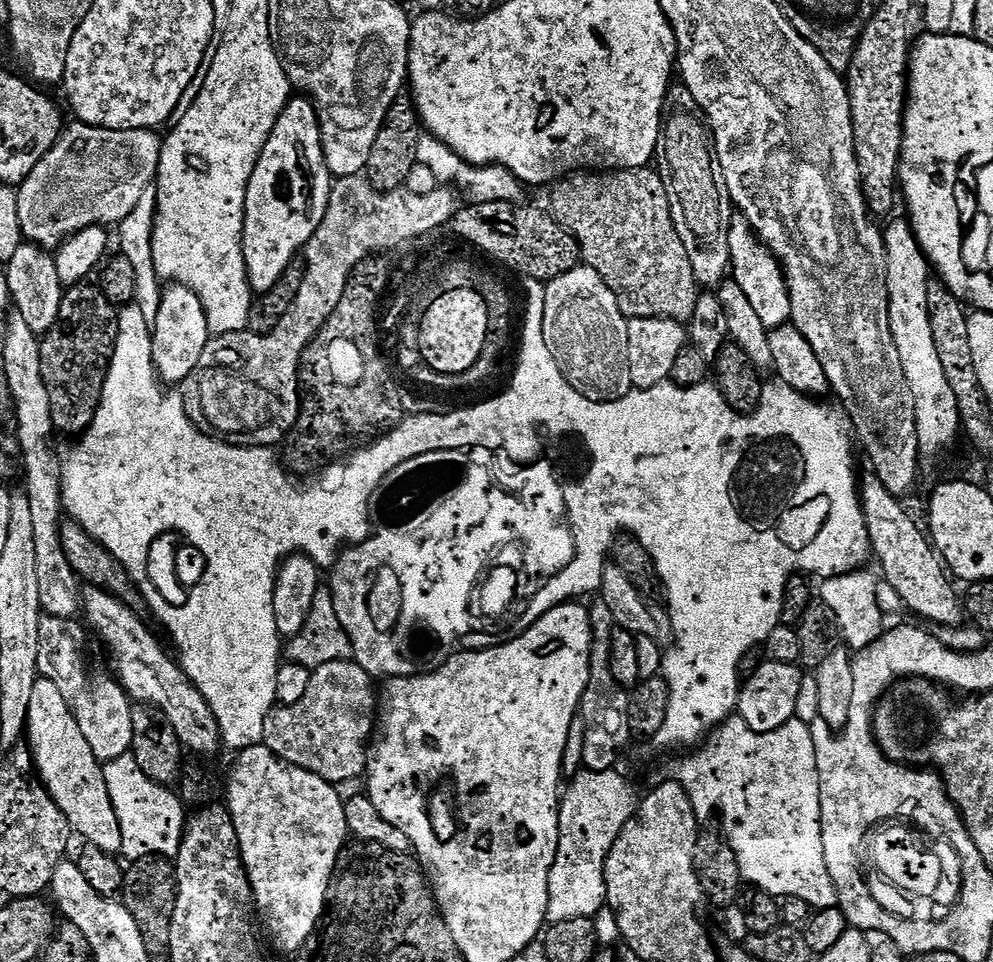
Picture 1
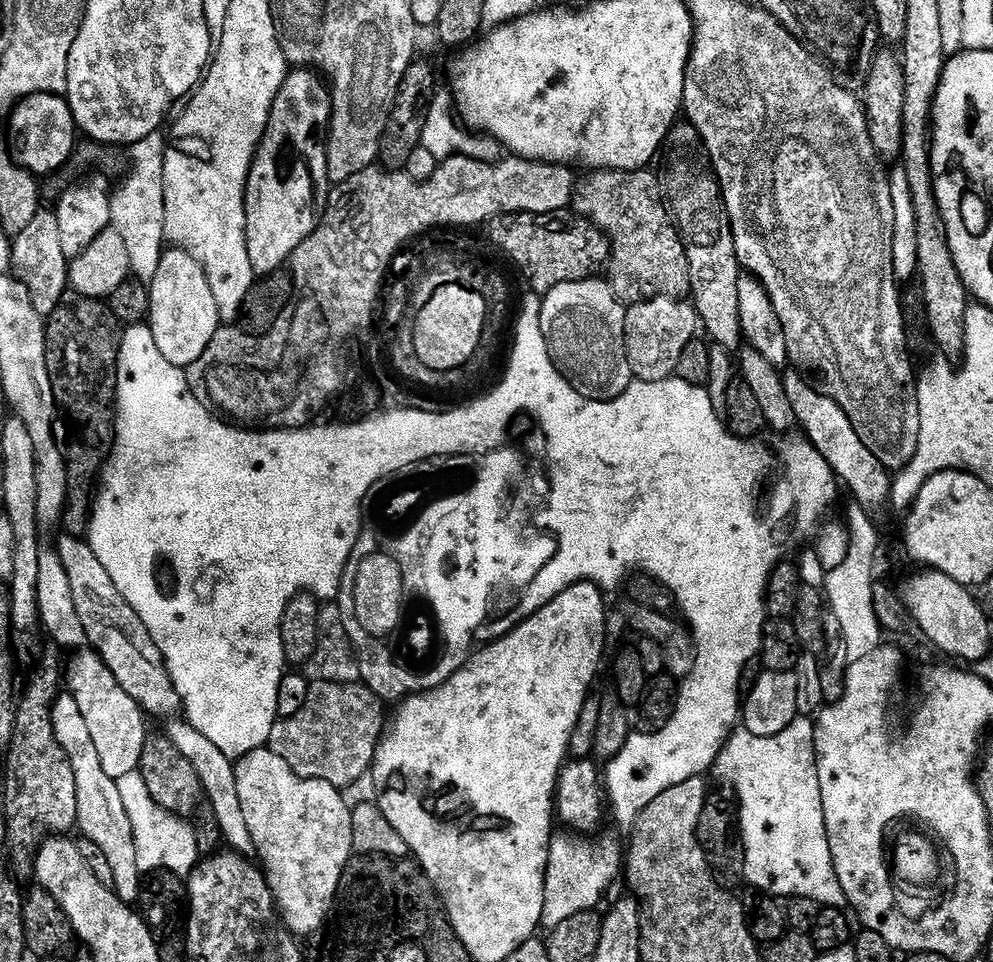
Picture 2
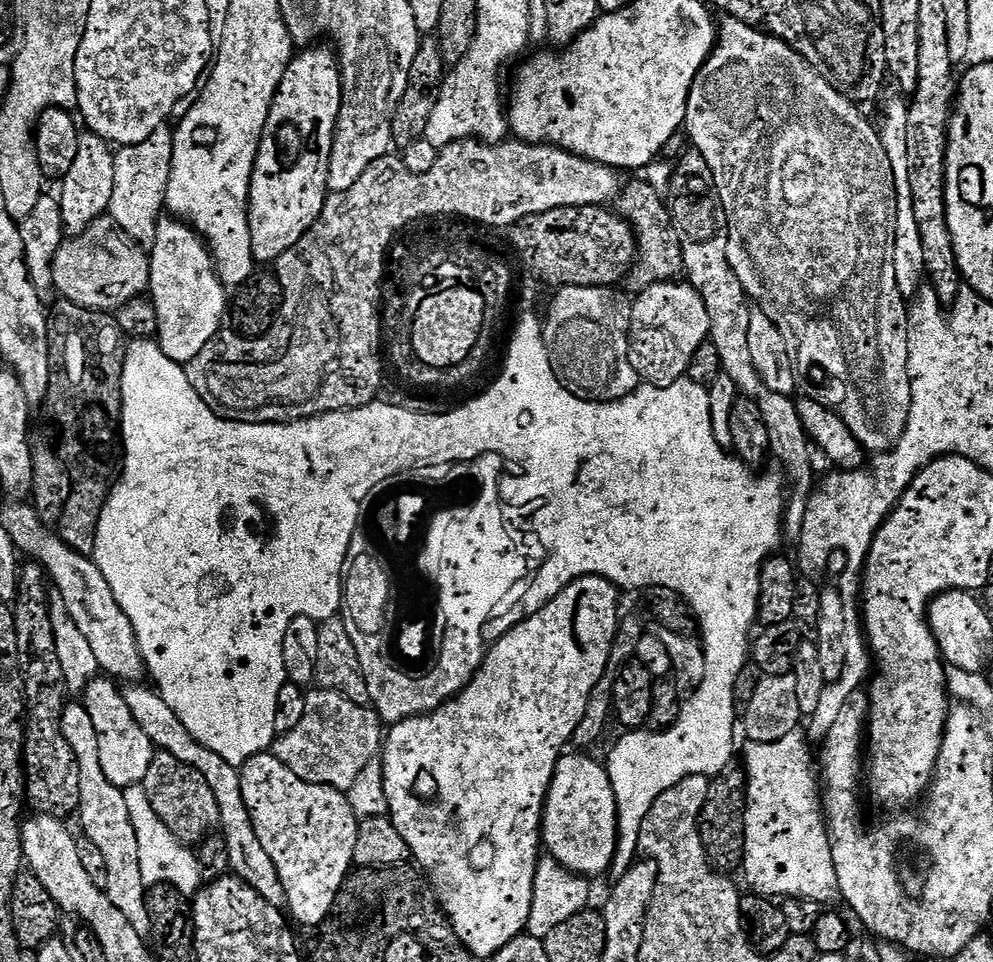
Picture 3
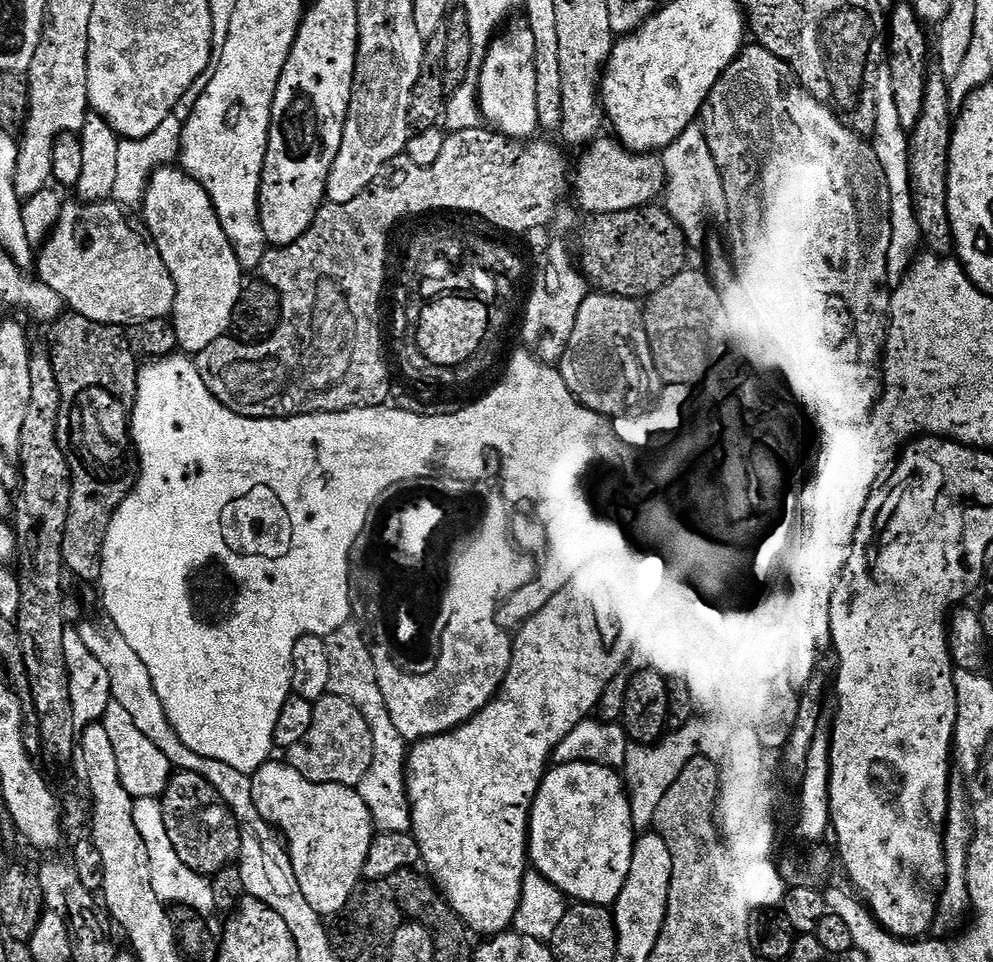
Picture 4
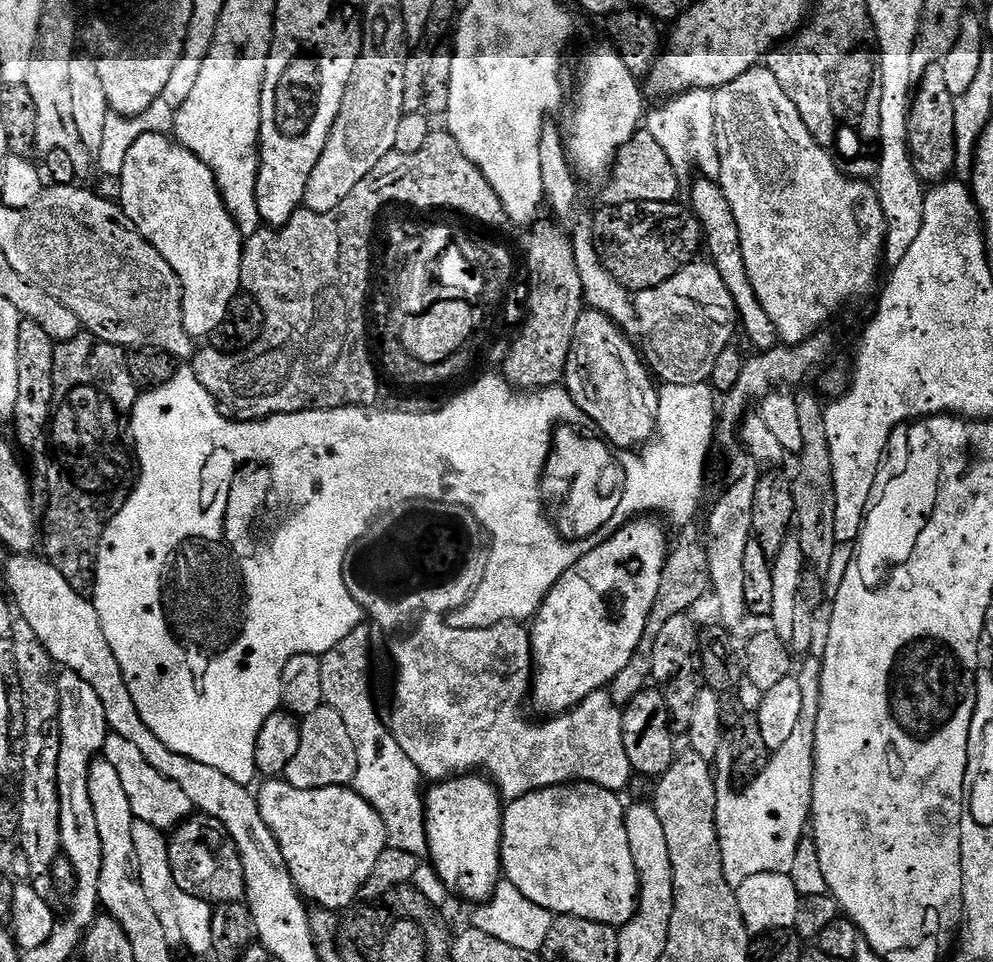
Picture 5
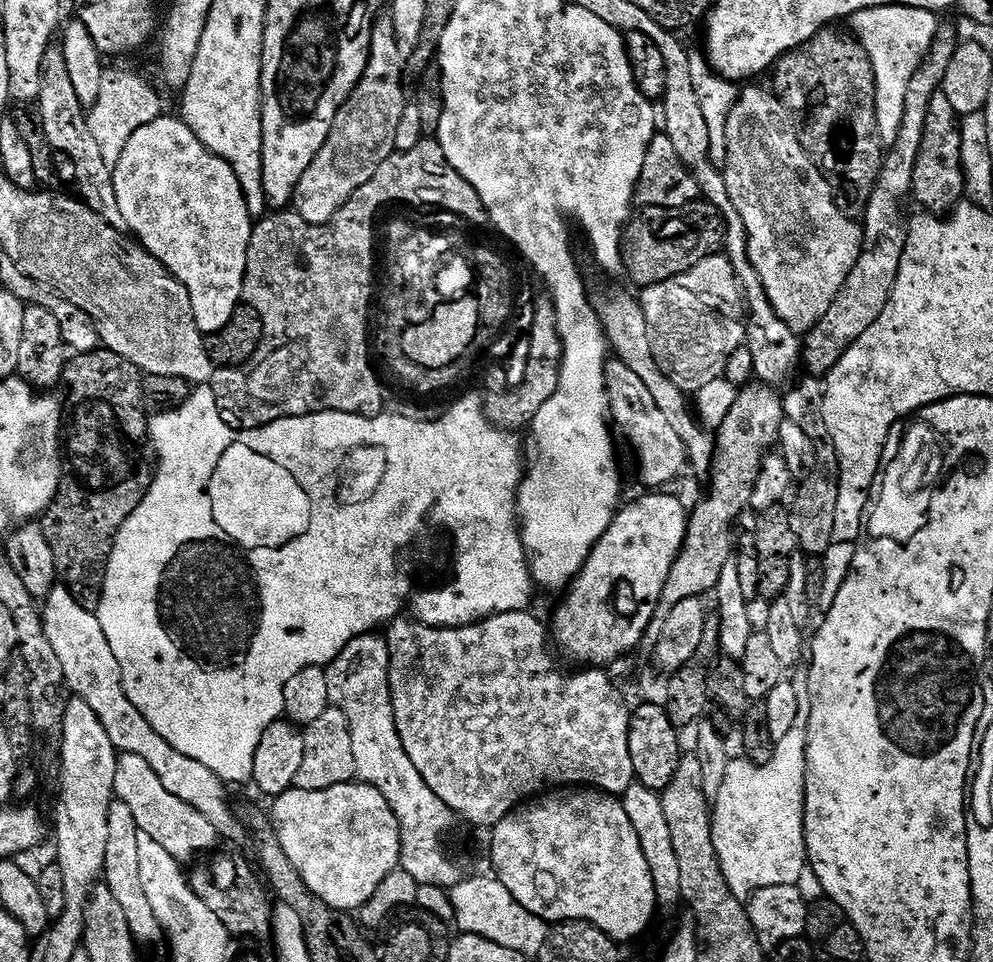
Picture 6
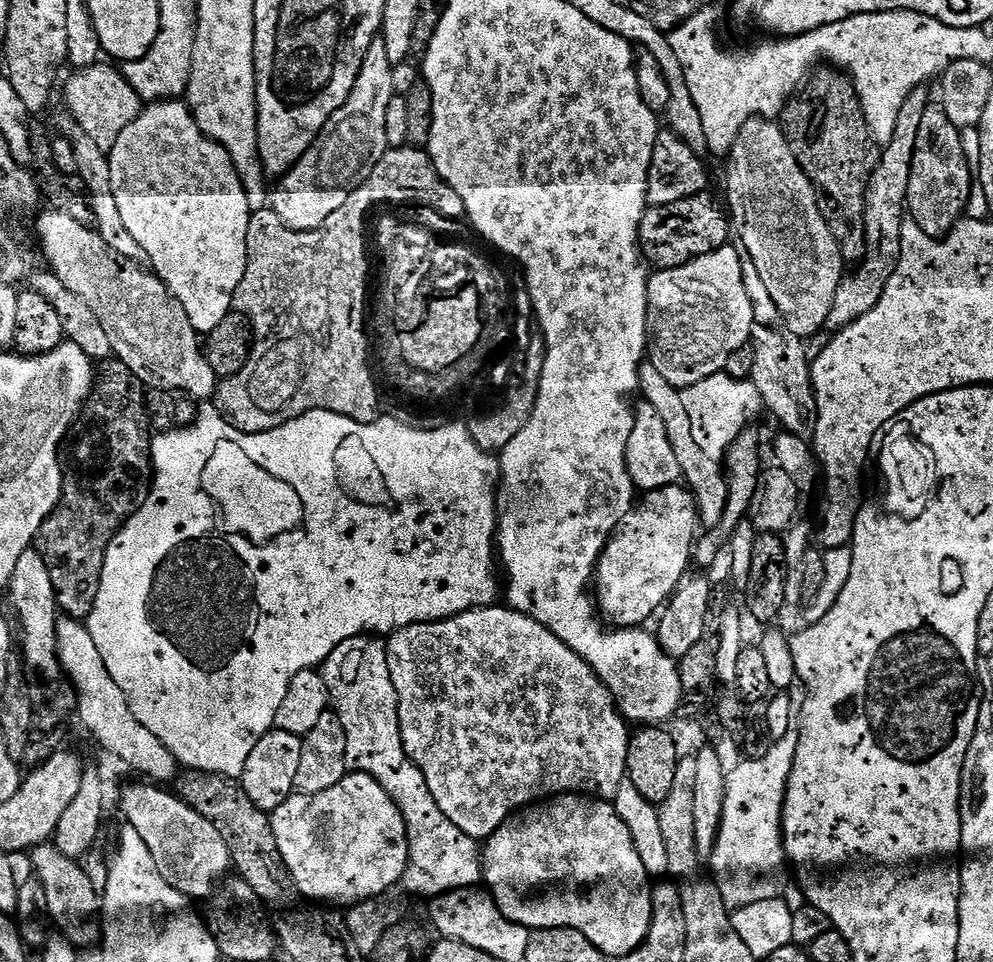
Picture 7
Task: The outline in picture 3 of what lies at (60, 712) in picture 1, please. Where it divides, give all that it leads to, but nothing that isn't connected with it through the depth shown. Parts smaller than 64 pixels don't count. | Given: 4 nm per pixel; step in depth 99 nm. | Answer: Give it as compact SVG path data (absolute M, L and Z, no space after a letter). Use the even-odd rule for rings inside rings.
M65 703L60 714L60 729L70 742L70 750L78 762L80 771L80 807L78 817L84 827L83 835L98 846L106 862L107 894L110 902L122 910L130 926L140 936L147 937L152 931L146 903L146 885L142 878L142 862L138 862L138 834L134 834L134 822L130 822L130 810L126 810L124 789L114 786L110 778L102 771L102 758L98 758L98 733L94 731L94 722L84 709L83 703Z

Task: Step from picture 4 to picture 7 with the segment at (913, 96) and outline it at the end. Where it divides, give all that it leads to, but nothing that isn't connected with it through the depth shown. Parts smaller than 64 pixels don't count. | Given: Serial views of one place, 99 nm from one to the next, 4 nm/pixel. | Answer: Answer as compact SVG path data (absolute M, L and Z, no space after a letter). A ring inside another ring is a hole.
M929 106L922 114L922 127L918 129L918 142L914 150L914 162L910 166L907 211L910 219L926 234L937 238L948 235L965 215L967 199L974 183L973 169L968 167L963 154L961 129L946 118L943 107Z

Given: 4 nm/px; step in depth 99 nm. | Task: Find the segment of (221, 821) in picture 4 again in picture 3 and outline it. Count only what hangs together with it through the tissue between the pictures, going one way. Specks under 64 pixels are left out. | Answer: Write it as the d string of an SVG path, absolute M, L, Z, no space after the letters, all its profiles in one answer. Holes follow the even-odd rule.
M163 750L153 751L150 770L146 770L142 787L146 790L146 798L150 798L150 806L154 806L154 814L166 822L181 844L199 845L205 837L213 835L220 828L218 798L214 798L210 782L206 782L203 774L194 770L194 766L174 758L174 754Z

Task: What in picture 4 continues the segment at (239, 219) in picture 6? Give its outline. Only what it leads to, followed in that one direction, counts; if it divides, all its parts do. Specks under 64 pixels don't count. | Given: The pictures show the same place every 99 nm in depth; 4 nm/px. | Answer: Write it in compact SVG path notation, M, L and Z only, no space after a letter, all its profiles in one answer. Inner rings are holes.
M161 166L152 173L142 197L142 206L143 204L144 224L149 232L147 235L154 245L160 263L164 264L176 287L170 317L172 335L175 336L181 353L195 354L206 350L210 342L219 340L225 335L226 329L232 322L232 311L242 287L242 279L240 280L242 269L236 261L236 254L218 222L210 198L204 189L179 167Z

